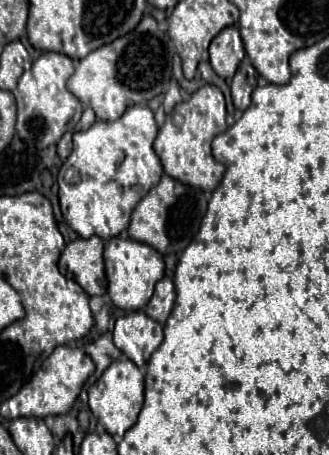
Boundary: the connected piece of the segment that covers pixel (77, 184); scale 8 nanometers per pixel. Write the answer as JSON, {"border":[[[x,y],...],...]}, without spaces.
{"border":[[[142,104],[130,106],[124,112],[124,116],[120,116],[114,122],[98,120],[88,130],[74,132],[72,154],[66,158],[58,174],[60,208],[74,232],[78,232],[82,238],[90,238],[90,236],[114,238],[128,228],[132,210],[148,194],[148,190],[160,182],[162,176],[162,164],[152,148],[156,134],[158,134],[158,124],[154,120],[154,112]]]}

